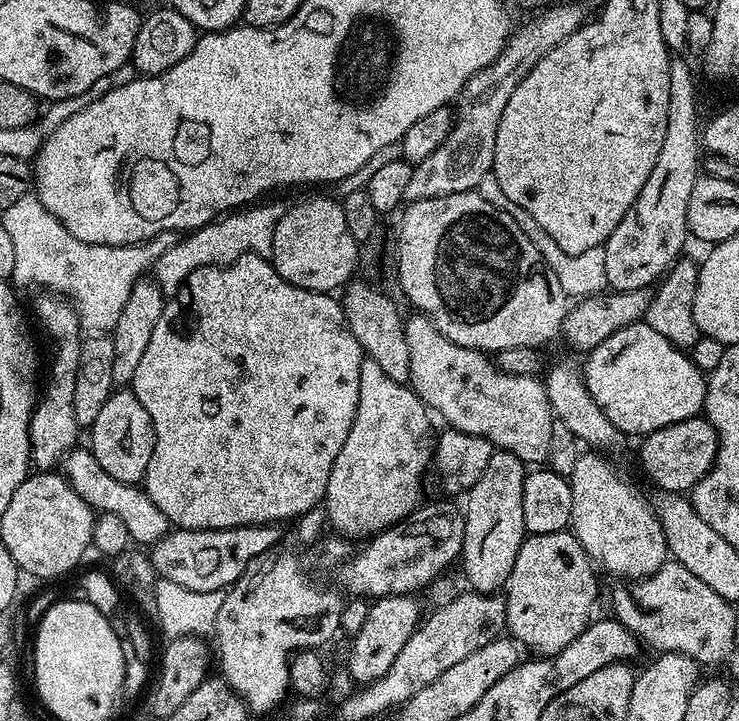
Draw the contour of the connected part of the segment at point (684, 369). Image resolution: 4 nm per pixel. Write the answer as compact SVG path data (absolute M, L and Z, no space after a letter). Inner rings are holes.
M643 322L631 324L606 338L598 346L594 346L592 351L587 353L583 361L582 371L584 374L584 385L588 387L590 398L629 437L637 436L643 438L649 432L662 430L662 426L670 426L682 422L691 416L701 415L708 389L708 381L705 373L700 373L700 368L691 360L689 353L685 349L677 348L662 334L658 334L648 324Z

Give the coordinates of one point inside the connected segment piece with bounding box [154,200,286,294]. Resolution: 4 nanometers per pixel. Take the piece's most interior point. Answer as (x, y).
(249, 229)

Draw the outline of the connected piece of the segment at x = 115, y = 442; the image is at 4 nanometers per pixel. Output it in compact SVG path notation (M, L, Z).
M130 390L113 391L112 396L106 398L106 406L102 406L98 418L94 418L90 435L92 435L90 451L94 454L94 458L98 458L98 466L102 466L106 474L111 474L114 478L118 478L118 482L127 484L139 485L143 481L146 466L150 466L150 454L154 454L154 426L150 422L150 414L146 414L142 402L138 402L133 392Z

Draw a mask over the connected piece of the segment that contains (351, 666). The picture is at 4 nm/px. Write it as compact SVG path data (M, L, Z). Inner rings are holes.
M415 595L410 596L382 596L373 599L369 603L369 614L366 622L356 636L351 637L348 648L348 672L357 680L356 684L363 686L373 684L390 665L394 663L396 655L406 646L406 638L414 634L414 630L420 625L422 611Z

